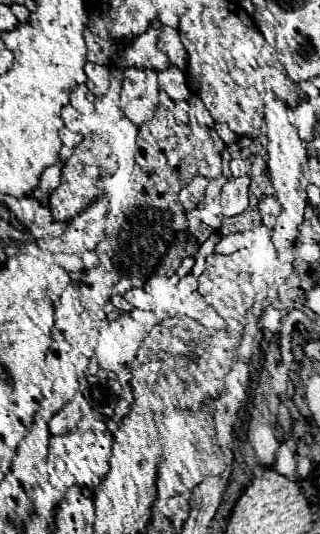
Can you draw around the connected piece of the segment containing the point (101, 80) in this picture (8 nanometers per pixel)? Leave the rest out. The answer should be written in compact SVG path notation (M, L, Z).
M86 62L84 64L84 72L88 76L86 86L90 88L90 92L94 96L106 94L106 90L108 90L108 66L100 66L100 64Z

